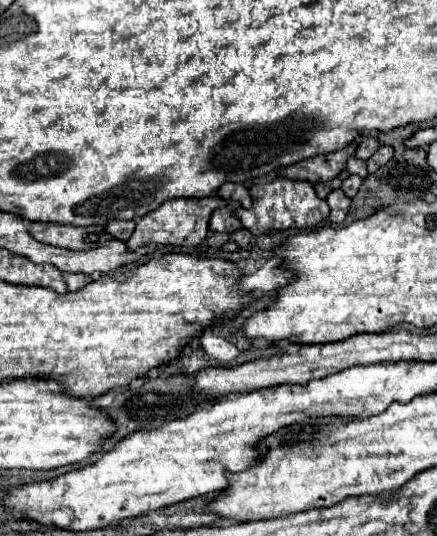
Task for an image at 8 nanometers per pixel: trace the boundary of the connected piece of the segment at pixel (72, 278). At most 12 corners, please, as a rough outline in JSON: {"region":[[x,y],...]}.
{"region":[[64,273],[68,291],[78,291],[92,275]]}

